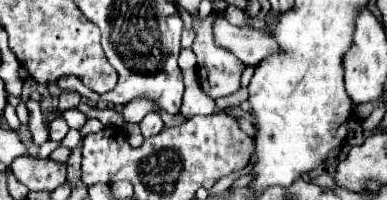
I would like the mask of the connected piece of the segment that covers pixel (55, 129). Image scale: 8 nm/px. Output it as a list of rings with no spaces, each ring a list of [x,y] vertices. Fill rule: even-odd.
[[[60,114],[60,116],[56,116],[56,118],[50,122],[50,140],[60,142],[60,140],[66,136],[66,132],[68,132],[68,130],[70,130],[70,128],[68,128],[66,120],[62,118],[62,114]]]

